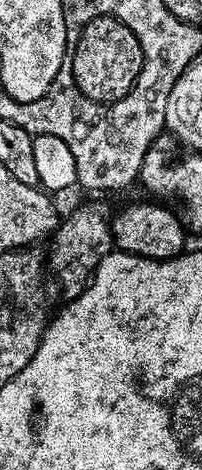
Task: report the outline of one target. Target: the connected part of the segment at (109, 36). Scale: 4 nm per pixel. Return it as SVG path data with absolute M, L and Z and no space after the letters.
M100 16L88 21L77 33L68 65L77 88L90 102L110 105L124 98L135 84L142 70L142 47L124 22L112 16Z

